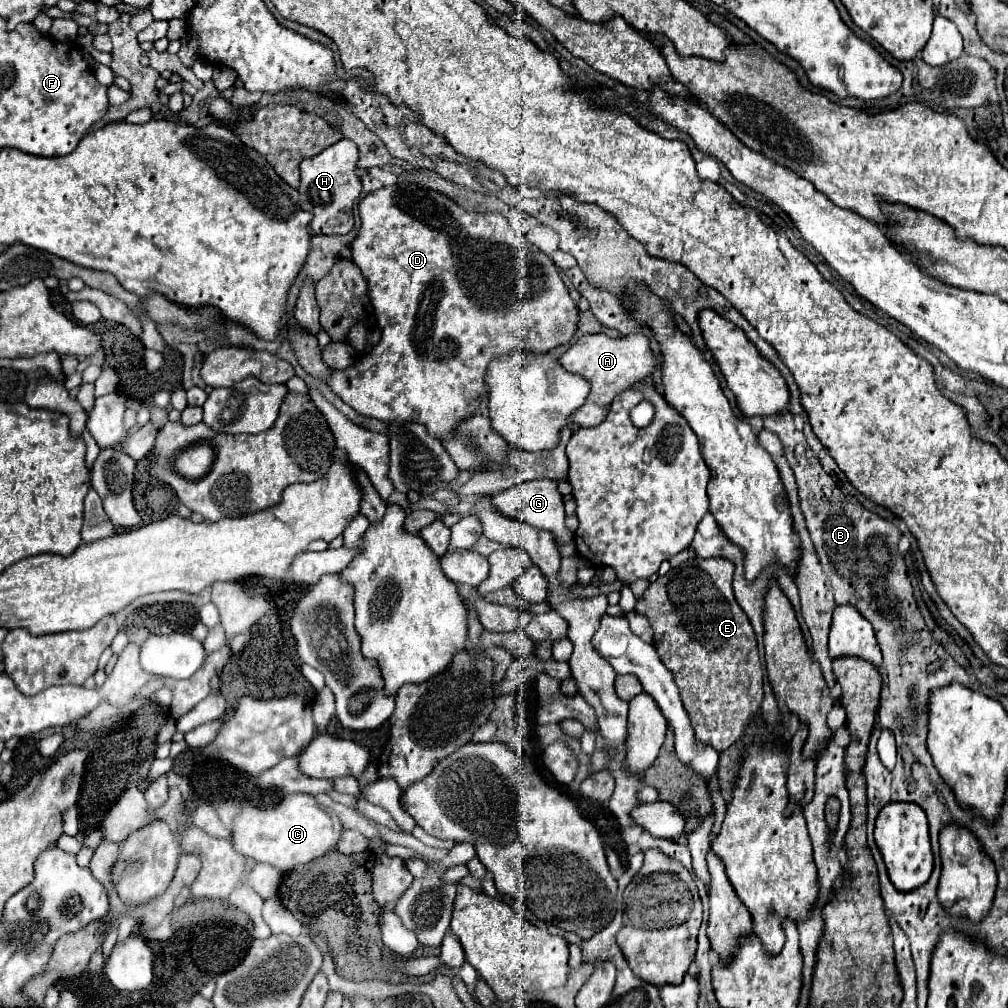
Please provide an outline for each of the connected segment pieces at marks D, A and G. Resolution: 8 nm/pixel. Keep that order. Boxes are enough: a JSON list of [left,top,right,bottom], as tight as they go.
[[326,182,578,444],[558,334,656,428],[494,480,572,542]]

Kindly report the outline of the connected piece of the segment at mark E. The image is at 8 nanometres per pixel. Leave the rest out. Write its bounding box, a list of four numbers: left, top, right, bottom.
[634,558,762,752]

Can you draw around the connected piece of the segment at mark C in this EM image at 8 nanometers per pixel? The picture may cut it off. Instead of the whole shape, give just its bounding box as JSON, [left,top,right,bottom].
[232,794,342,870]

